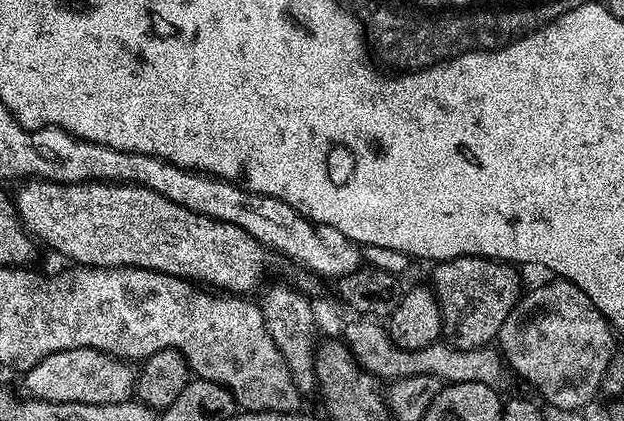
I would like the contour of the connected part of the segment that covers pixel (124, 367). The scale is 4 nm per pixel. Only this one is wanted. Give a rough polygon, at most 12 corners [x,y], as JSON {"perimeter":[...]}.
{"perimeter":[[65,349],[23,376],[28,396],[116,403],[137,371],[97,349]]}

